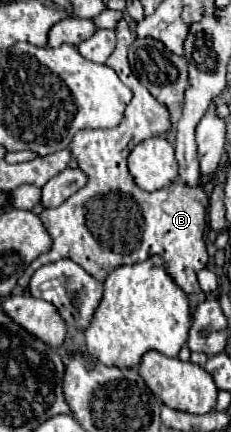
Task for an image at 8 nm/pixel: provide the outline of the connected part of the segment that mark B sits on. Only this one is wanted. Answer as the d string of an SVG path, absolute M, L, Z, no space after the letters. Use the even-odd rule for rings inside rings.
M121 19L117 25L117 47L109 55L107 65L113 67L119 79L133 91L133 99L125 109L123 121L115 129L83 129L75 133L69 151L77 159L79 169L87 175L87 185L75 191L63 205L57 209L45 209L39 217L43 227L53 239L53 245L47 253L37 257L19 277L19 289L27 289L31 275L53 261L73 259L79 263L89 275L99 281L121 267L131 263L141 263L153 255L161 255L165 259L165 267L169 275L177 281L177 285L187 293L199 293L197 273L207 265L207 249L203 241L203 229L207 225L207 193L201 187L187 189L183 181L171 183L159 191L143 191L131 179L128 169L127 155L131 149L147 137L155 137L165 133L171 127L169 109L159 105L155 97L139 83L139 79L131 73L127 63L127 49L135 41L133 31L127 21Z

